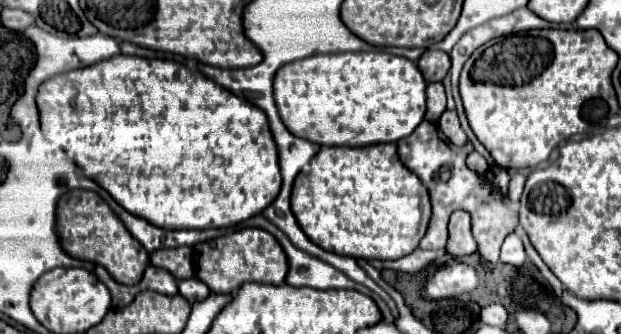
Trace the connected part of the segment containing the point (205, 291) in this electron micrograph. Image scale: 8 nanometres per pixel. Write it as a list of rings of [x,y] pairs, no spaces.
[[[192,277],[192,279],[178,281],[178,293],[180,293],[184,299],[188,299],[190,303],[194,303],[194,301],[206,299],[206,297],[210,295],[210,289],[208,289],[204,283],[200,283],[200,279]]]

